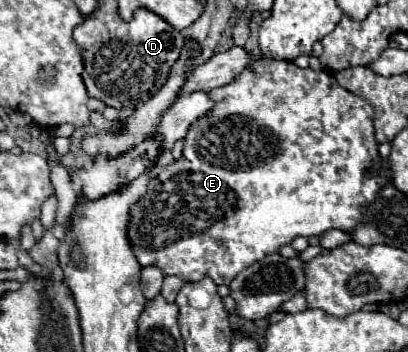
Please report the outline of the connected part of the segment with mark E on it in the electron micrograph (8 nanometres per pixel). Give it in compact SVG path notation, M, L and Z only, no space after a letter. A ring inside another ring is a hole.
M260 57L250 69L242 71L238 79L234 79L232 83L224 87L212 89L210 99L214 101L214 107L204 117L198 119L192 131L188 131L184 139L182 157L162 167L148 183L148 193L130 209L128 237L132 241L136 259L142 267L158 265L164 275L176 275L186 283L200 281L204 275L212 277L216 285L230 283L240 271L244 271L258 259L264 259L266 255L278 253L282 245L292 243L292 239L296 237L322 237L330 229L354 231L354 227L362 221L362 207L374 203L378 191L382 191L382 187L386 187L392 181L390 161L378 155L378 143L376 143L374 127L372 127L374 109L362 97L342 89L330 71L312 71L310 67L300 69L290 61Z

